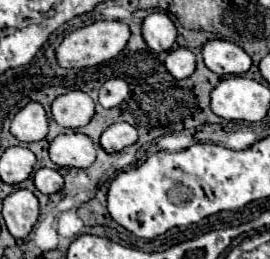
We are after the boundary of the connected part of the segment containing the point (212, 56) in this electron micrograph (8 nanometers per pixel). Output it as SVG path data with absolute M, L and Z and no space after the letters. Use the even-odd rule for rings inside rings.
M208 41L202 49L202 55L206 67L218 75L242 75L252 65L250 55L230 41Z

